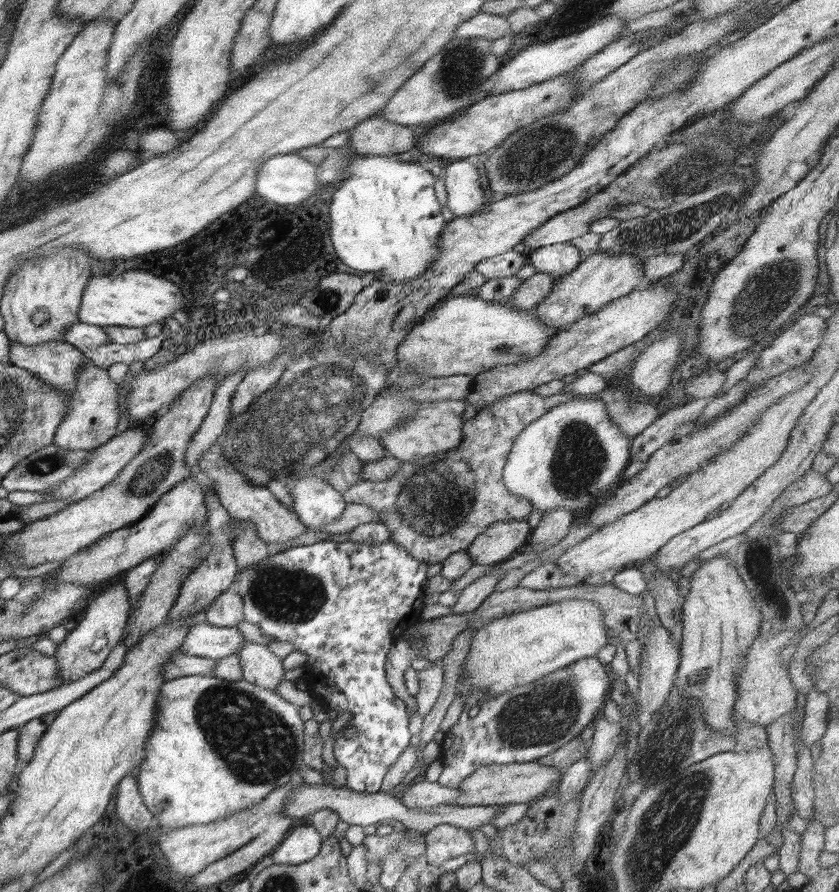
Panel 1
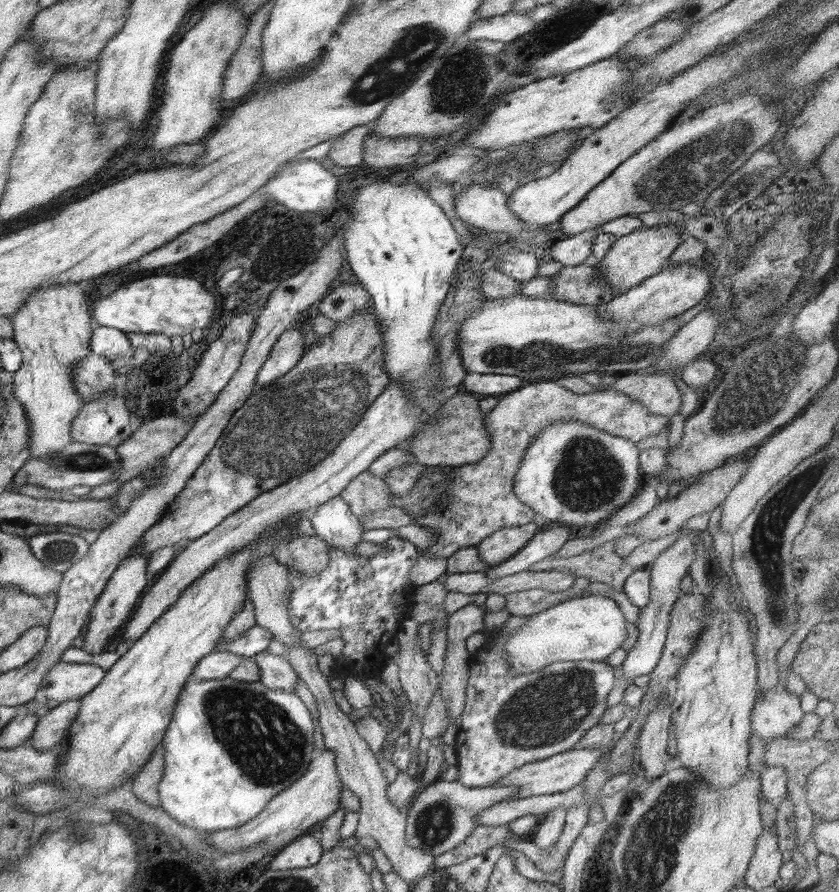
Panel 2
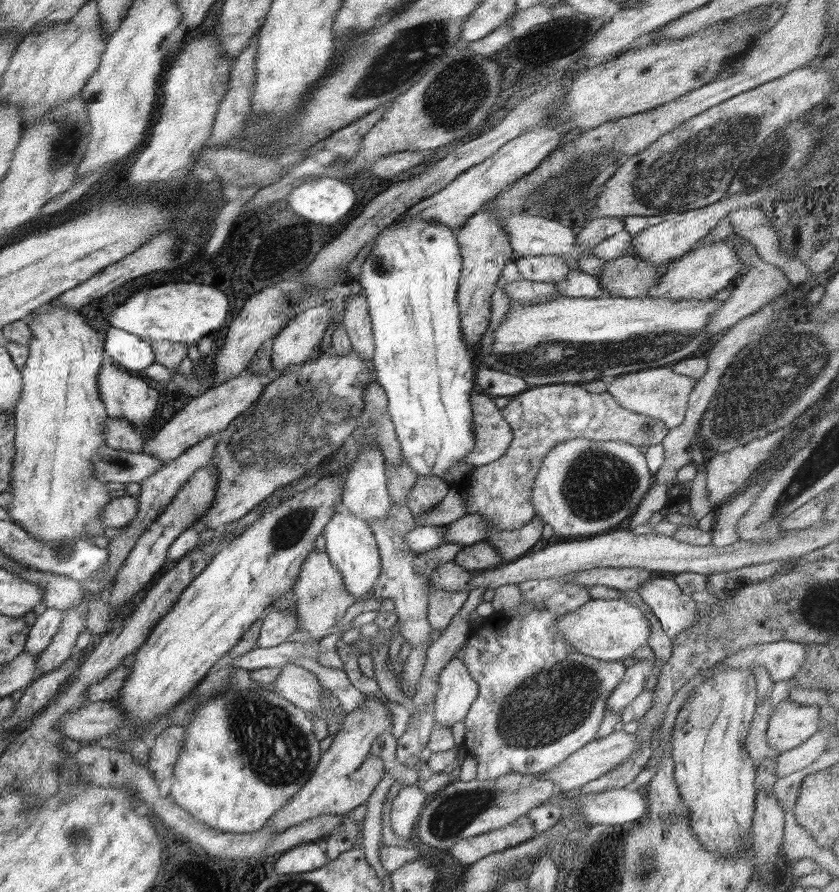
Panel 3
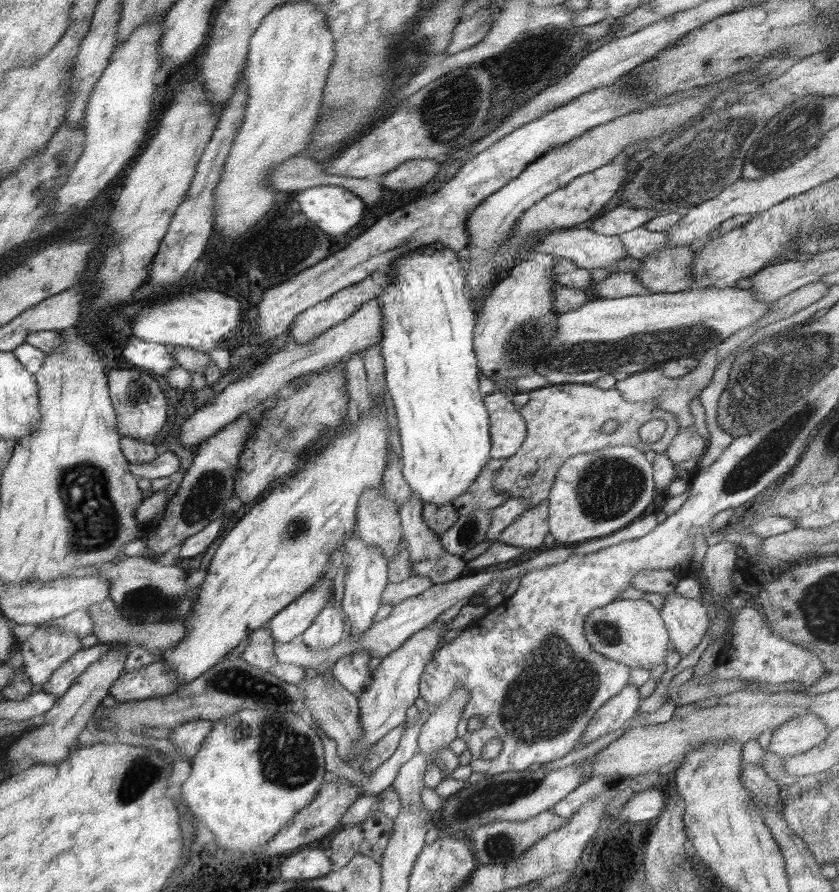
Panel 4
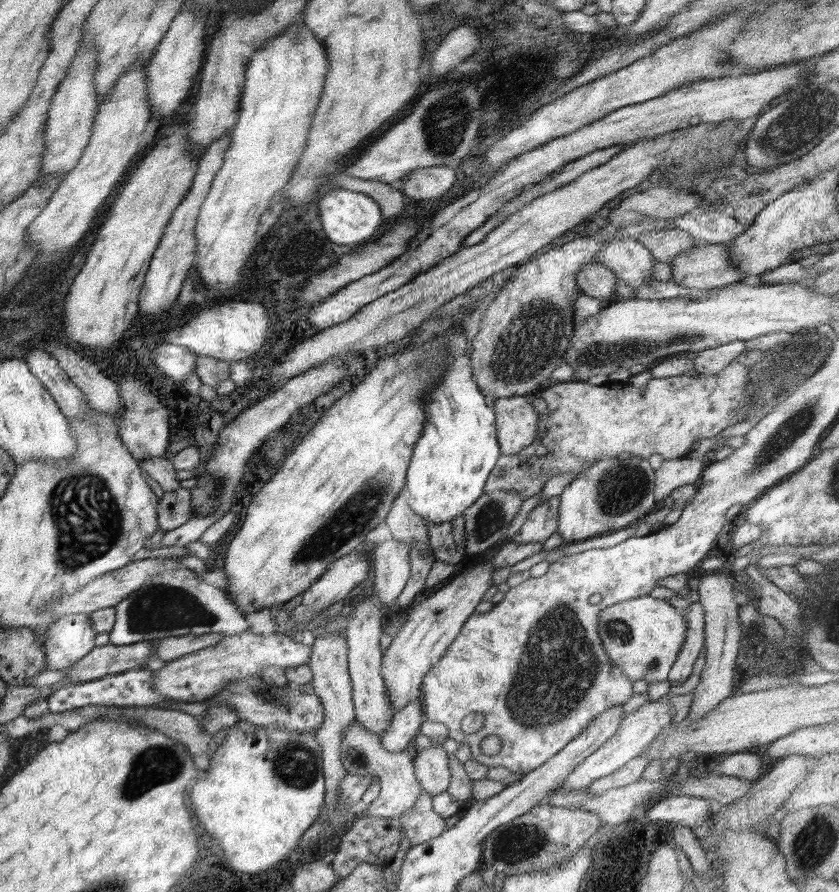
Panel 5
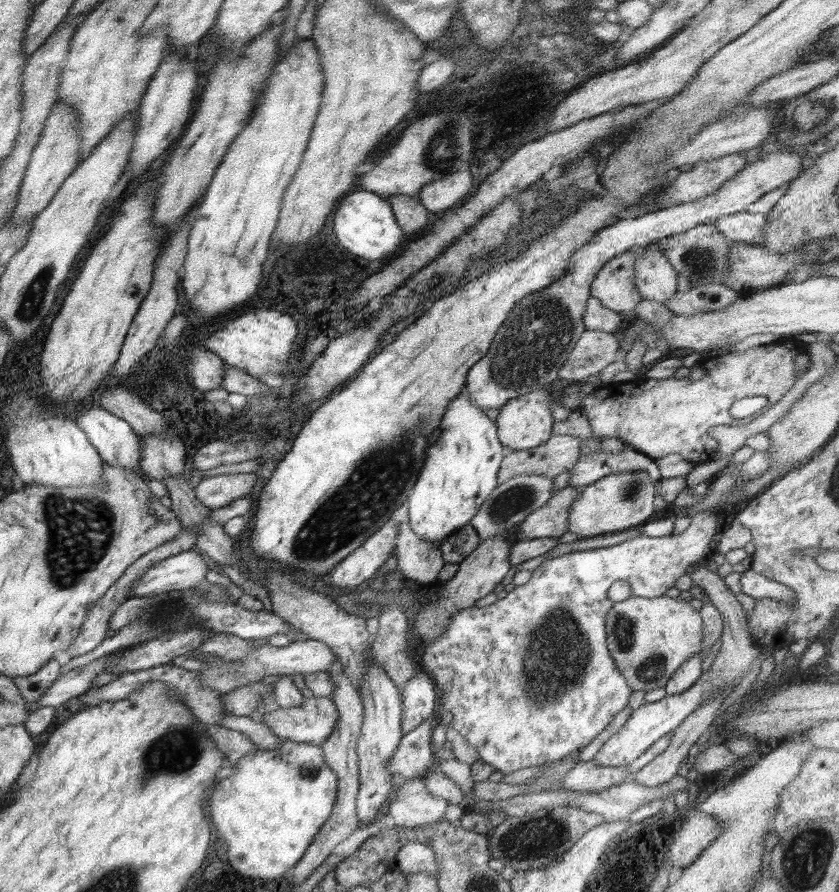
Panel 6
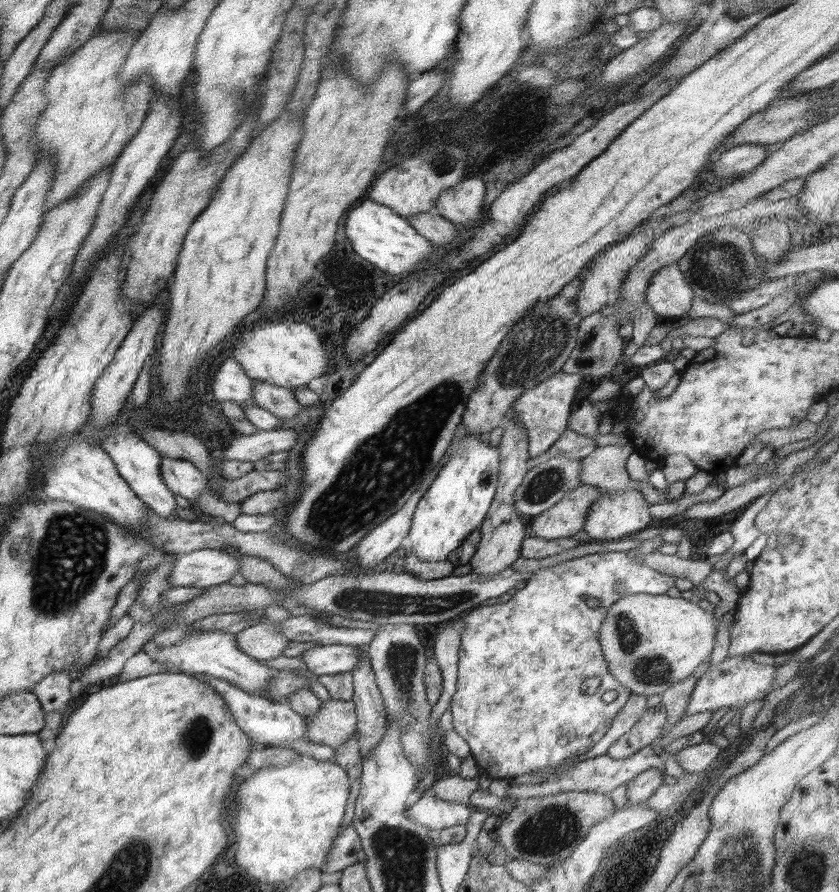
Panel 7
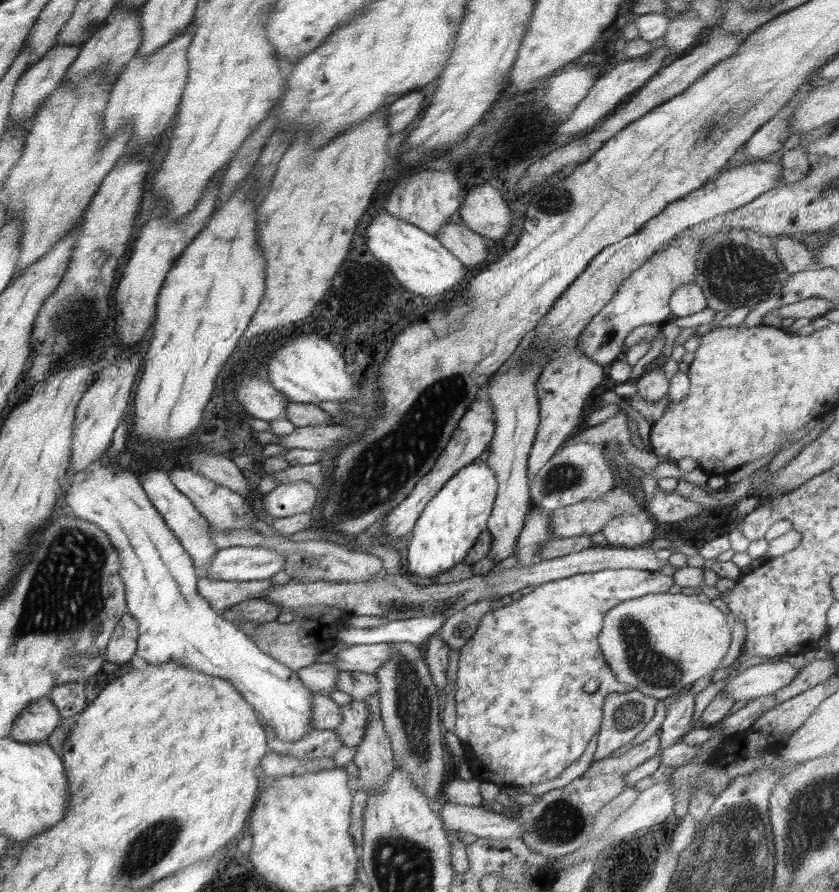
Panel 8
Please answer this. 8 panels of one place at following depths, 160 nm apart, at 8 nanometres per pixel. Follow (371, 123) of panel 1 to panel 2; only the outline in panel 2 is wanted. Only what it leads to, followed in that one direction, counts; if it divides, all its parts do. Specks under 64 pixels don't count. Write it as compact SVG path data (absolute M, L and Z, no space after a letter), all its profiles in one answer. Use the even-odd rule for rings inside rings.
M372 132L364 139L363 164L384 168L401 164L404 158L420 150L420 137L388 138Z

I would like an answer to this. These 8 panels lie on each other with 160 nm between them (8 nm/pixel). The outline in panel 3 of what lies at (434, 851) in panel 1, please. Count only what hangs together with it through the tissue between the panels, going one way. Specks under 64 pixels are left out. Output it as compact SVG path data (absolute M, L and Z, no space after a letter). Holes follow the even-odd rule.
M526 815L510 824L478 836L460 839L449 848L450 856L460 864L474 864L481 858L534 838L533 822Z

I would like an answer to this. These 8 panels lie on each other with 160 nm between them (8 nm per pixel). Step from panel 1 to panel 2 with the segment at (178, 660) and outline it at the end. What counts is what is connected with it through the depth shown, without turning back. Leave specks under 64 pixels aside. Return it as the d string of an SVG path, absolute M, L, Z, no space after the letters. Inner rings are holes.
M224 650L214 651L207 654L198 661L198 664L194 665L191 675L197 679L204 678L204 680L223 679L245 658L246 656L230 654Z

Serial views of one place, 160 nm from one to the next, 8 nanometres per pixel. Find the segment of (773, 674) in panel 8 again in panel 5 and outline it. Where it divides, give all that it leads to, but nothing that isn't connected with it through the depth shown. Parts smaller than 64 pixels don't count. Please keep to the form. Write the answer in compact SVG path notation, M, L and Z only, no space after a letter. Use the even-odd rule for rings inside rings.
M669 697L663 703L650 700L632 714L626 715L618 730L596 752L587 756L578 766L575 766L574 770L559 786L566 790L580 790L581 788L587 788L595 780L616 772L629 760L642 755L648 745L661 733L662 727L672 723L675 715L676 710L671 706Z

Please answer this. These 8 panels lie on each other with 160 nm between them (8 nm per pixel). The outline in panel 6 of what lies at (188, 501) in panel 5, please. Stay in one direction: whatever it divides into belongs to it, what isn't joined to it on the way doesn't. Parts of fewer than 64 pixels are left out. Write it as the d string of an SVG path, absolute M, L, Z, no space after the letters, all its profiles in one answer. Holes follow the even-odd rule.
M254 473L224 474L204 477L193 489L204 507L218 509L249 496L257 480Z

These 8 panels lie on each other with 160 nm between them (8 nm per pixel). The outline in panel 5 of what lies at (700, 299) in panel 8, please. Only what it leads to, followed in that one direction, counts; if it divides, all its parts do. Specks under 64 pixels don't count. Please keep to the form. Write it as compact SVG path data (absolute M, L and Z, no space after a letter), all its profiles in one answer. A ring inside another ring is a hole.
M620 238L622 242L608 242L598 251L593 262L599 262L608 268L618 278L622 278L634 288L644 283L654 281L652 265L657 263L652 253L639 241Z

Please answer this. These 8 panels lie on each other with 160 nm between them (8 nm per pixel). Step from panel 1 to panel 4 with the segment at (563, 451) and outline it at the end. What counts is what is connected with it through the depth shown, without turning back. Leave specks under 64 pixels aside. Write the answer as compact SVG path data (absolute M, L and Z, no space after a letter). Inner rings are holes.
M612 446L592 453L576 453L568 458L552 483L548 496L549 532L556 544L574 545L591 539L602 538L634 522L652 504L659 493L653 481L653 464L648 462L645 453L632 446Z

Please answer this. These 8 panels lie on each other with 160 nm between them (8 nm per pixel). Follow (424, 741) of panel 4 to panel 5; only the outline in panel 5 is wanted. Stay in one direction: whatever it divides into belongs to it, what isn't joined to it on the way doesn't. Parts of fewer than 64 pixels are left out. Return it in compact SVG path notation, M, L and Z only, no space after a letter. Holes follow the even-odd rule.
M432 737L433 745L417 749L413 757L417 781L432 796L446 792L450 784L449 754L443 747L445 739Z

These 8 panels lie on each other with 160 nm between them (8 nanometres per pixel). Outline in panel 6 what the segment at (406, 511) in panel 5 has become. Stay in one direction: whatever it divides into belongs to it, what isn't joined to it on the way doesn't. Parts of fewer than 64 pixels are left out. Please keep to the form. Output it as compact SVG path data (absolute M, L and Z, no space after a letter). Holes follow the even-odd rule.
M409 522L398 523L394 552L398 570L410 584L432 583L446 566L438 545L420 538Z

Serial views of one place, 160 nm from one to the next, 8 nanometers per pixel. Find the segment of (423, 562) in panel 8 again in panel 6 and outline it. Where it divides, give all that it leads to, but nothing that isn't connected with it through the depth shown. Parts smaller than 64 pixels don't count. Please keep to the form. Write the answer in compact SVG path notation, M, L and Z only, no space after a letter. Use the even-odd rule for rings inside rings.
M462 390L448 404L436 434L426 448L424 466L408 501L409 523L420 538L436 545L456 529L470 522L484 500L499 485L499 469L506 457L506 448L498 439L498 427Z

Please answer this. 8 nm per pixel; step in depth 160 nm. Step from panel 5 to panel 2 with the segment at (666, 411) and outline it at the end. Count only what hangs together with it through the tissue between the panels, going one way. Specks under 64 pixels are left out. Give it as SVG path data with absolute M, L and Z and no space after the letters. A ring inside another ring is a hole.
M534 381L526 382L518 390L503 394L498 397L498 404L485 414L485 425L488 428L488 433L490 433L490 448L480 462L468 463L466 466L460 467L430 466L411 488L412 492L408 496L398 498L398 496L392 495L390 498L392 507L404 509L406 514L410 514L415 525L425 526L437 536L433 545L422 550L423 554L448 558L457 550L477 545L495 530L533 522L536 516L534 510L520 502L514 495L513 486L516 472L520 468L520 462L524 462L522 461L524 453L528 452L528 446L534 442L536 435L540 434L544 427L550 423L567 421L568 419L584 421L596 430L602 430L602 432L616 435L634 443L658 434L667 425L667 416L649 413L649 410L640 401L610 387L593 393L575 393L564 386L560 386L555 381Z

